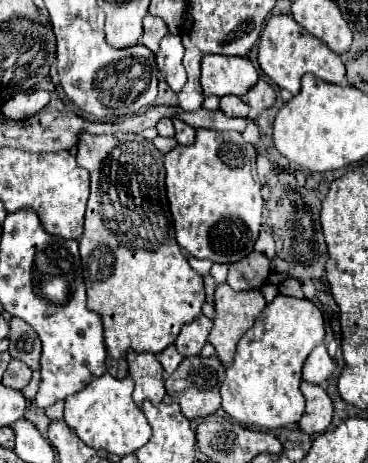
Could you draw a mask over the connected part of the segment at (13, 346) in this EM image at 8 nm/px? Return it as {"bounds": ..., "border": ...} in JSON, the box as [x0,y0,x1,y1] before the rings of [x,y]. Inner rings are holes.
{"bounds":[10,318,40,370],"border":[[[12,318],[10,320],[10,356],[16,360],[22,360],[24,364],[28,364],[30,370],[38,370],[38,360],[40,360],[40,340],[38,334],[30,328],[30,324],[26,324],[24,320]]]}

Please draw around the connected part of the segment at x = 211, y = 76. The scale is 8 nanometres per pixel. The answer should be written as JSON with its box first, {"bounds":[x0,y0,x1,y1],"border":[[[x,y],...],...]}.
{"bounds":[200,54,258,96],"border":[[[208,54],[200,62],[200,86],[204,96],[244,96],[258,72],[248,58]]]}

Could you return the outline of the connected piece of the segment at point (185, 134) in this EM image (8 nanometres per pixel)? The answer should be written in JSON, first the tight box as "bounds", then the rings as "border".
{"bounds":[172,118,196,146],"border":[[[174,118],[172,122],[174,122],[174,126],[176,126],[176,140],[178,140],[182,146],[190,146],[190,144],[194,144],[196,130],[190,128],[188,124],[182,124],[178,118]]]}

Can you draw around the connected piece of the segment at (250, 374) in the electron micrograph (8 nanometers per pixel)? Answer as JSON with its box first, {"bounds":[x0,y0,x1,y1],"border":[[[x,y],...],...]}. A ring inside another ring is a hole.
{"bounds":[220,294,326,430],"border":[[[278,294],[262,310],[262,314],[256,318],[254,326],[240,338],[238,348],[236,348],[236,356],[234,356],[232,364],[226,368],[226,378],[220,386],[222,408],[226,410],[226,414],[244,426],[252,424],[252,426],[266,428],[266,430],[296,424],[300,420],[302,408],[304,408],[302,392],[298,388],[302,382],[302,364],[304,364],[306,356],[312,352],[312,348],[322,344],[324,334],[326,334],[324,316],[316,308],[316,304],[312,304],[306,298],[292,298],[292,296]]]}

